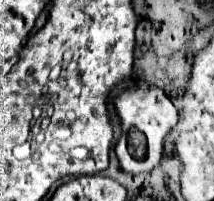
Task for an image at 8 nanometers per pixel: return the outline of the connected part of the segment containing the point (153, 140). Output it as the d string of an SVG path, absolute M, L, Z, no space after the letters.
M142 86L142 88L124 90L114 100L114 104L116 104L116 112L122 122L122 136L116 144L116 156L120 160L122 170L130 172L130 174L152 172L162 160L164 138L178 122L178 110L170 102L170 98L164 94L164 90L160 90L156 86Z

